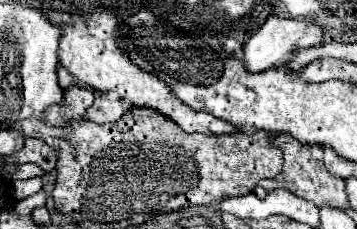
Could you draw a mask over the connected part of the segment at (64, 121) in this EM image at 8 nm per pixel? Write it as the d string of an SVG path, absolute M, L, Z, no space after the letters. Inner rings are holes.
M69 86L63 90L63 100L47 106L43 120L53 126L67 126L73 118L83 118L83 112L93 104L94 92L79 86Z

